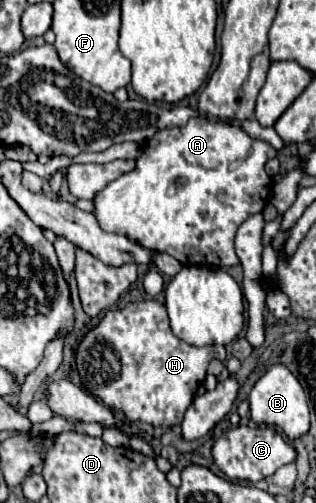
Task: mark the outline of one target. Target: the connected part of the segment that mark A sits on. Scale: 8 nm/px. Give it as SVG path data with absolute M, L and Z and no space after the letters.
M202 117L202 119L190 119L186 127L174 127L174 129L162 129L158 131L144 147L142 147L142 153L136 161L136 169L130 171L128 175L120 175L120 179L114 179L112 183L108 183L108 187L104 187L102 191L98 191L94 195L94 217L98 221L98 225L104 229L104 231L110 231L110 233L118 233L118 235L126 235L128 239L140 243L142 247L146 249L156 249L156 251L162 251L162 253L168 253L172 255L174 259L178 259L182 265L212 265L212 267L232 267L238 263L238 257L234 253L234 235L236 235L236 229L252 215L260 213L264 207L266 207L266 201L270 197L270 177L266 175L264 171L264 163L268 159L276 157L276 151L264 143L264 141L258 141L258 139L252 139L248 137L240 127L232 127L224 121L216 121L216 119L208 119L208 117Z

